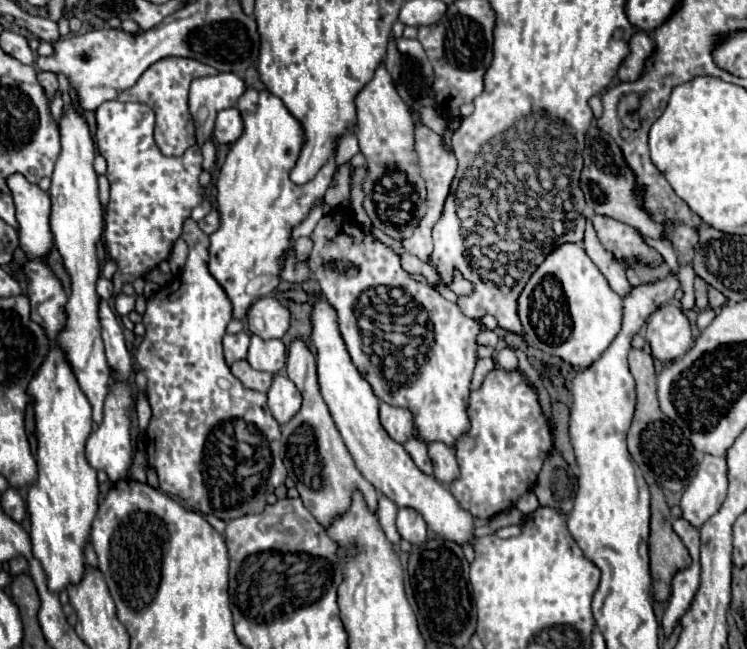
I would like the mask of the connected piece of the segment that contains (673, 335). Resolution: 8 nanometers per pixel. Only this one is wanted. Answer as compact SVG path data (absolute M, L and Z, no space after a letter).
M666 304L648 318L646 340L652 356L660 362L670 362L682 356L692 344L692 328L680 306Z

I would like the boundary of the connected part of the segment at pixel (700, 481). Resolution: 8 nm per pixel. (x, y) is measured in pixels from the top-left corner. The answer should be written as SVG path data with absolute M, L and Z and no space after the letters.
M706 454L680 500L680 508L684 512L682 518L700 528L706 518L718 512L718 508L726 500L726 490L726 458Z

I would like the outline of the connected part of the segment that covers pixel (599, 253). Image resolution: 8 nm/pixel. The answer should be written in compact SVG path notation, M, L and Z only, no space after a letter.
M586 220L582 248L586 250L586 254L590 256L590 260L600 268L600 272L606 276L608 284L612 286L612 290L618 292L620 296L626 296L628 290L630 290L630 284L626 280L624 266L618 262L618 258L614 258L614 254L610 254L602 246L602 242L598 242L598 236L594 234L594 226L590 226L590 220Z

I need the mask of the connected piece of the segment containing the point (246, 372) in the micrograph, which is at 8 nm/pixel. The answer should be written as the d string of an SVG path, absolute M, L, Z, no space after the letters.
M246 360L234 362L230 366L230 370L246 388L252 388L252 390L258 390L258 392L268 392L270 384L272 384L272 376L268 372L254 370Z

